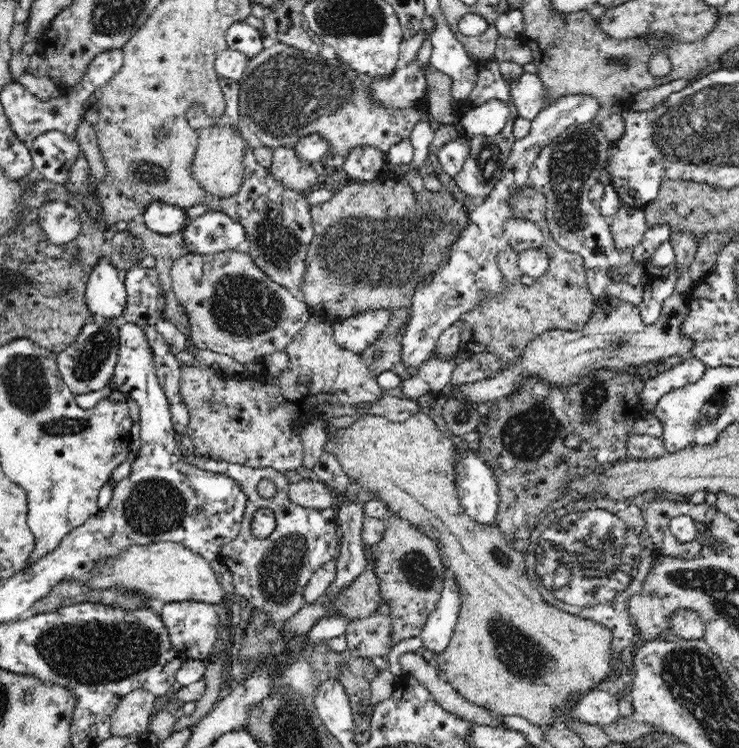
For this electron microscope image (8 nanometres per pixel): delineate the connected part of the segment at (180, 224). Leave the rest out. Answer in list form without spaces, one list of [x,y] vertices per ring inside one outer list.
[[[152,202],[144,212],[144,222],[155,233],[172,235],[180,232],[189,222],[186,211],[170,204]]]

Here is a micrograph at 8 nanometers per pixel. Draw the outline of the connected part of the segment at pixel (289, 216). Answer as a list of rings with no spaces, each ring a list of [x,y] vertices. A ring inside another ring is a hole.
[[[253,146],[246,148],[246,154],[242,163],[244,163],[244,180],[240,190],[235,196],[220,200],[222,212],[228,215],[234,222],[240,223],[245,230],[246,242],[248,242],[247,254],[253,260],[256,266],[262,269],[274,282],[287,288],[297,294],[300,291],[300,284],[304,272],[306,272],[306,263],[304,258],[308,253],[312,236],[314,236],[314,227],[312,226],[311,206],[306,202],[307,192],[311,190],[294,190],[292,187],[282,185],[276,181],[267,169],[260,166],[256,160],[252,149]]]

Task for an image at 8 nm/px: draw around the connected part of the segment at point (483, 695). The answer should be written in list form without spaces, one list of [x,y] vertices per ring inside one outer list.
[[[418,412],[404,422],[392,422],[383,416],[366,415],[348,426],[348,428],[338,429],[334,442],[326,440],[324,450],[334,454],[343,471],[350,479],[354,479],[356,483],[360,484],[360,488],[377,492],[377,499],[386,502],[387,507],[394,512],[394,515],[398,515],[398,517],[412,523],[418,529],[422,529],[428,537],[436,539],[439,543],[439,550],[441,550],[445,569],[457,581],[461,608],[450,642],[446,650],[439,652],[434,658],[434,664],[439,669],[439,675],[442,680],[446,681],[448,685],[451,685],[452,689],[456,690],[464,699],[472,702],[472,704],[476,704],[476,706],[493,710],[500,716],[522,716],[528,722],[544,728],[546,726],[554,726],[554,722],[556,722],[555,712],[564,711],[565,713],[569,707],[569,704],[567,704],[568,701],[575,701],[582,694],[588,694],[590,690],[597,689],[600,683],[611,677],[612,675],[610,674],[616,672],[613,665],[614,661],[619,660],[619,670],[624,668],[620,656],[618,658],[611,657],[612,631],[606,629],[602,624],[582,620],[578,616],[548,605],[548,602],[543,599],[540,591],[536,589],[536,586],[532,582],[532,572],[525,565],[526,553],[512,550],[497,525],[488,526],[480,524],[465,513],[464,507],[460,504],[455,485],[455,464],[458,450],[456,449],[456,445],[452,443],[452,440],[448,436],[445,436],[442,430],[438,429],[433,418],[430,418],[425,413]]]

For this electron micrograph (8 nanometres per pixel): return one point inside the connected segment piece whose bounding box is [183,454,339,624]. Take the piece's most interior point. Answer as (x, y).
(271, 573)

